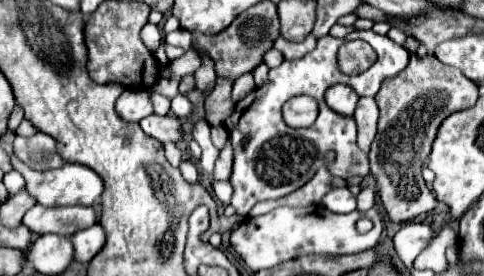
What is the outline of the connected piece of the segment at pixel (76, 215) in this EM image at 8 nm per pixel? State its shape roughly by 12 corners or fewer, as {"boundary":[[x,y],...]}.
{"boundary":[[33,206],[33,234],[71,236],[97,222],[93,208]]}

